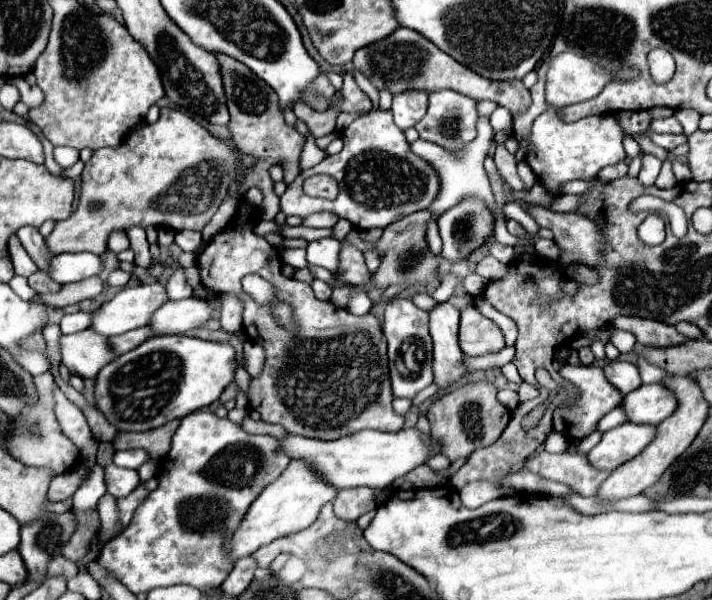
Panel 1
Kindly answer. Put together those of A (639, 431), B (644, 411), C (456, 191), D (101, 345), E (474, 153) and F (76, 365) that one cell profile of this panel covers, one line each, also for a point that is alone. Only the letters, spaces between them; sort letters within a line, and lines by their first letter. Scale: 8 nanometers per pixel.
A
B
C E
D F

